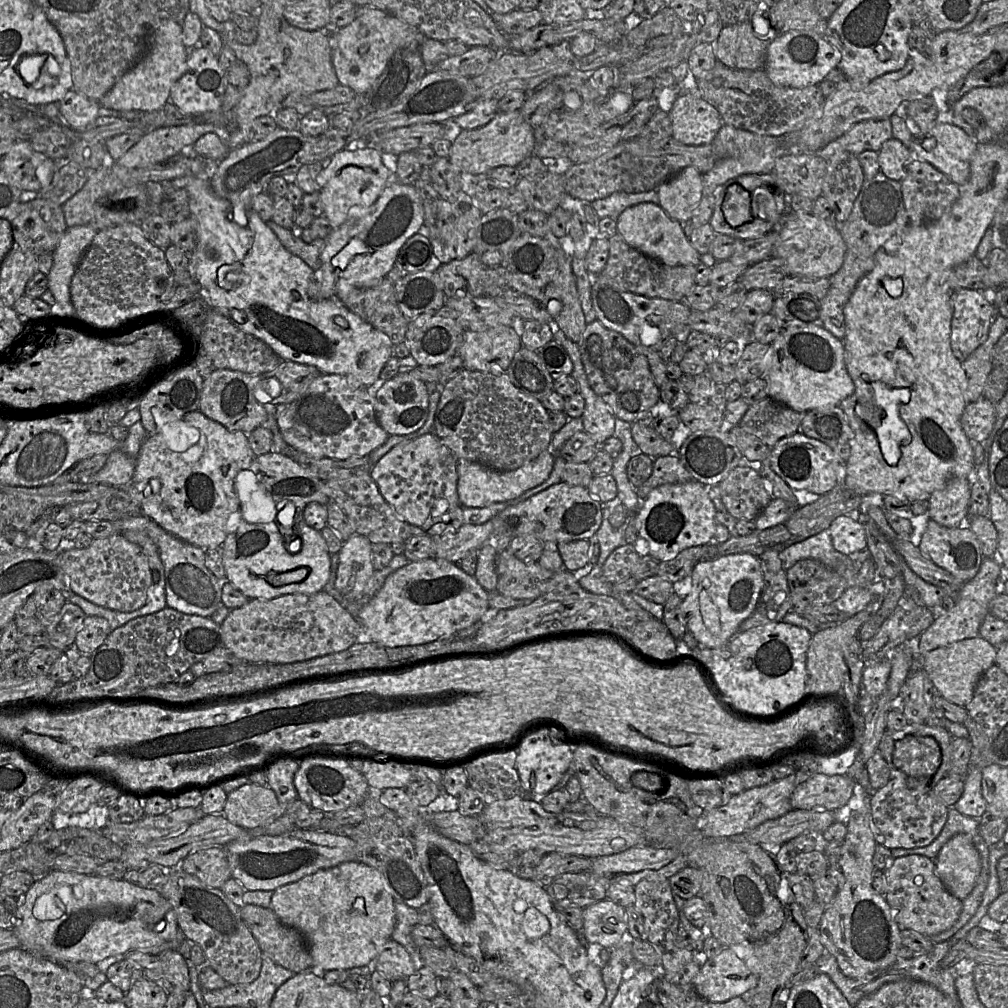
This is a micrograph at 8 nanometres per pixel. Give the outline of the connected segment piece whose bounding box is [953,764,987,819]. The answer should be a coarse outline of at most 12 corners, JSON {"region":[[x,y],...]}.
{"region":[[969,767],[964,792],[954,804],[963,815],[980,819],[987,810],[982,773]]}

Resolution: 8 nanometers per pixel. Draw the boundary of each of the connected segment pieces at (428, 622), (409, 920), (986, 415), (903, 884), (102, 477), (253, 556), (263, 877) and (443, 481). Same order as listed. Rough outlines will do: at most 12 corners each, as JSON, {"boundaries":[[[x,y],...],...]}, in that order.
{"boundaries":[[[410,561],[354,615],[389,647],[456,635],[490,592],[459,563]],[[395,902],[391,939],[411,956],[416,970],[423,967],[419,948],[412,939],[418,911]],[[985,397],[966,405],[961,427],[972,443],[983,442],[996,421]],[[898,857],[884,898],[902,929],[931,938],[958,920],[962,900],[934,860]],[[116,449],[94,475],[109,486],[128,484],[135,459]],[[241,520],[225,580],[249,599],[324,591],[330,552],[300,522],[288,550],[275,521]],[[321,829],[226,846],[232,878],[272,891],[356,861],[356,845]],[[434,433],[370,476],[410,525],[460,505],[457,459]]]}

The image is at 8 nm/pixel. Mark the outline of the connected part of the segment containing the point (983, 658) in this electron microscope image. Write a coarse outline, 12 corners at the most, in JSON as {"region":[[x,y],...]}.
{"region":[[980,635],[921,658],[935,691],[966,707],[997,648]]}

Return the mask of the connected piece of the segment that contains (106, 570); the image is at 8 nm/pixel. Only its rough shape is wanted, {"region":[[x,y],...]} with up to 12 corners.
{"region":[[122,534],[64,545],[75,593],[115,611],[141,608],[152,583],[143,550]]}

